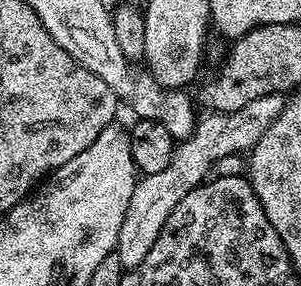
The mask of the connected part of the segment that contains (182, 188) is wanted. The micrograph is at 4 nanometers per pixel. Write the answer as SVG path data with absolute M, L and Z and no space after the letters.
M266 93L232 113L212 112L211 117L200 116L195 130L184 141L178 142L173 151L173 159L156 173L142 174L133 187L133 195L129 198L129 207L125 207L125 219L121 222L121 235L117 235L115 254L121 259L124 270L136 269L149 255L153 243L157 243L157 235L161 235L161 227L169 219L173 207L208 180L211 164L223 161L234 153L246 154L254 149L255 144L269 131L269 127L281 115L285 104L284 94Z

